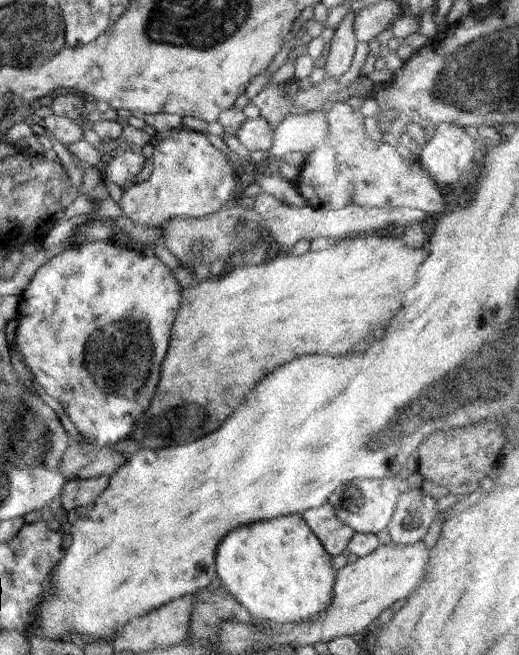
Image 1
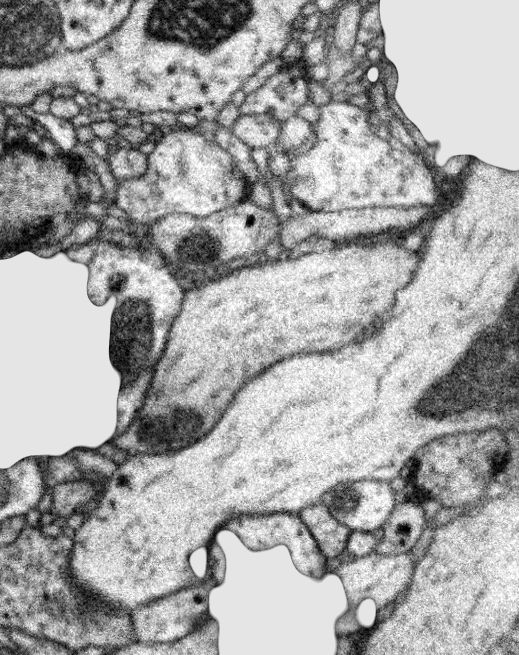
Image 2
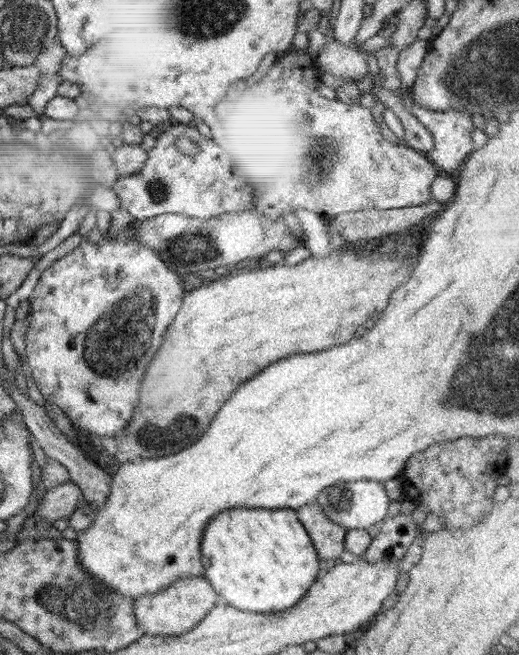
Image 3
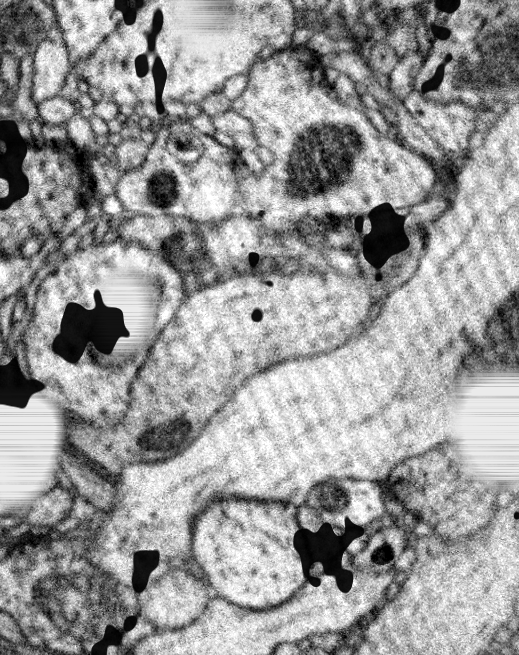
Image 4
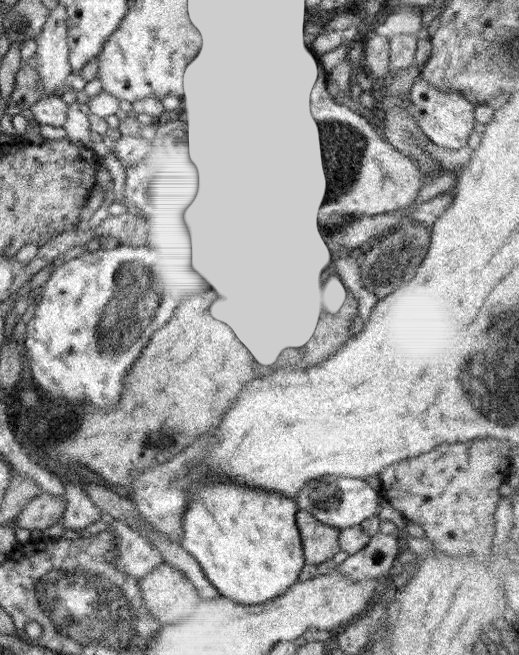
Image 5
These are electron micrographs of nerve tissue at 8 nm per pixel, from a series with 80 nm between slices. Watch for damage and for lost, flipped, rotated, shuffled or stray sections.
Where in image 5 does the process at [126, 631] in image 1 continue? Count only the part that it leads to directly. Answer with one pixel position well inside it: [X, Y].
[169, 595]

